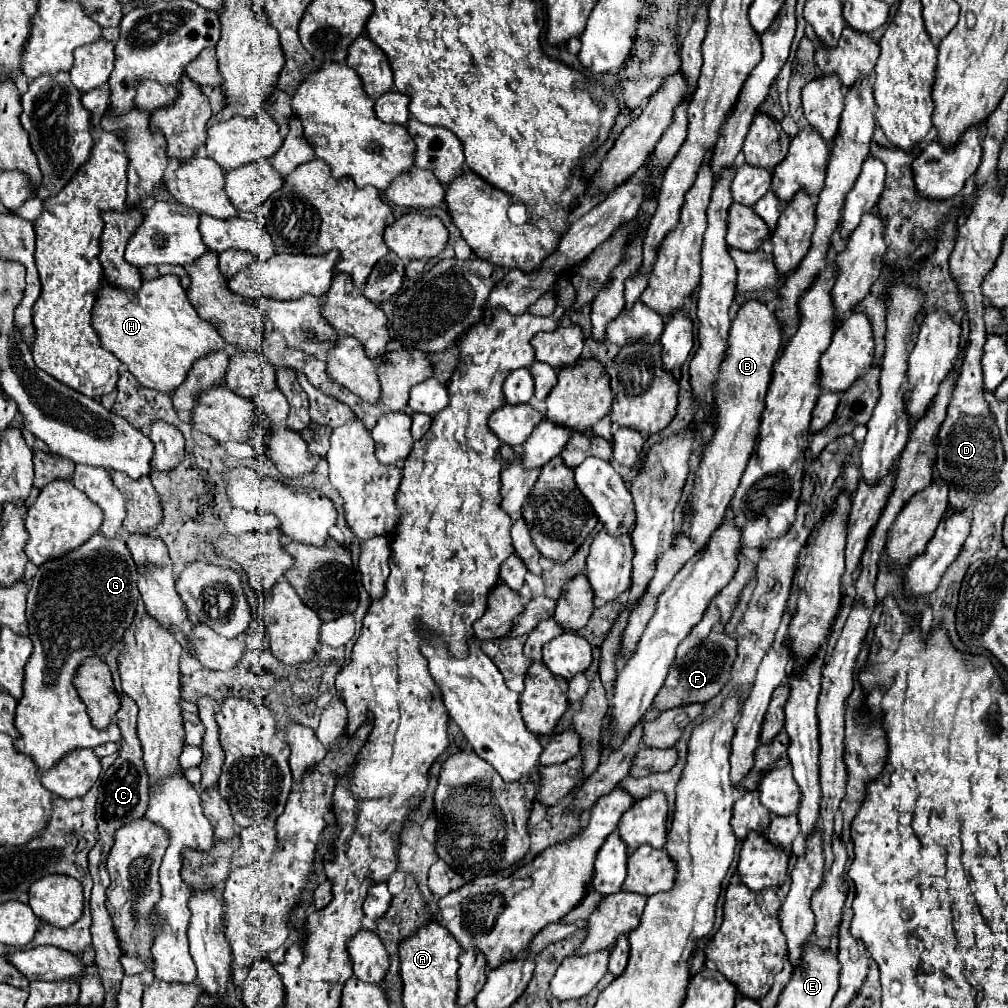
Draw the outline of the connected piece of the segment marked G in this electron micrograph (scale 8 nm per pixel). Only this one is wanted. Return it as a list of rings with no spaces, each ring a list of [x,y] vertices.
[[[97,532],[75,552],[39,566],[27,594],[33,654],[25,666],[23,698],[15,714],[15,728],[21,732],[15,748],[29,754],[37,768],[51,768],[75,748],[121,742],[117,724],[111,724],[107,732],[91,726],[87,706],[79,698],[73,678],[83,660],[107,654],[123,638],[123,632],[133,624],[139,598],[135,560],[131,560],[131,552],[127,552],[127,544],[121,538],[107,540]]]

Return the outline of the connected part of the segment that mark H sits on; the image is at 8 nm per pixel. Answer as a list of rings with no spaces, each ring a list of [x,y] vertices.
[[[171,274],[159,276],[151,282],[143,282],[143,286],[137,292],[111,288],[107,286],[107,282],[103,282],[103,288],[99,290],[99,302],[95,304],[93,328],[99,332],[103,348],[113,352],[123,364],[127,364],[129,372],[137,378],[139,384],[143,384],[145,388],[155,388],[157,392],[167,392],[167,394],[173,394],[173,390],[177,390],[185,382],[193,364],[205,358],[207,354],[217,350],[227,350],[229,356],[235,354],[235,346],[223,340],[221,332],[215,328],[211,320],[203,320],[197,314],[193,304],[187,300],[187,292],[179,284],[179,278]]]

